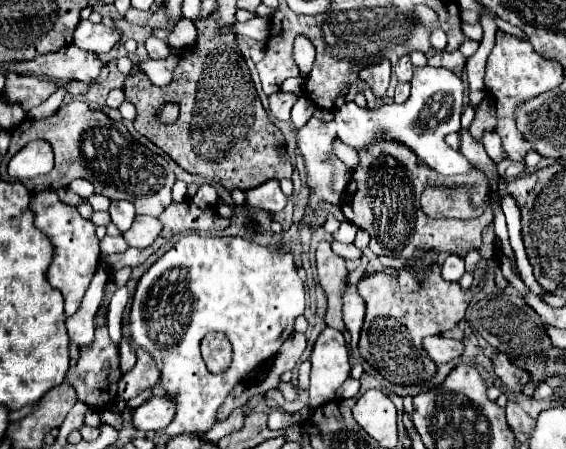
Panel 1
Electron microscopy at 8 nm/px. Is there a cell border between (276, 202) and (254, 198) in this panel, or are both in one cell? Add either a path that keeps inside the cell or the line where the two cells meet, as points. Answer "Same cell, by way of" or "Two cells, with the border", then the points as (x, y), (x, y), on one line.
Same cell, by way of (265, 201)

